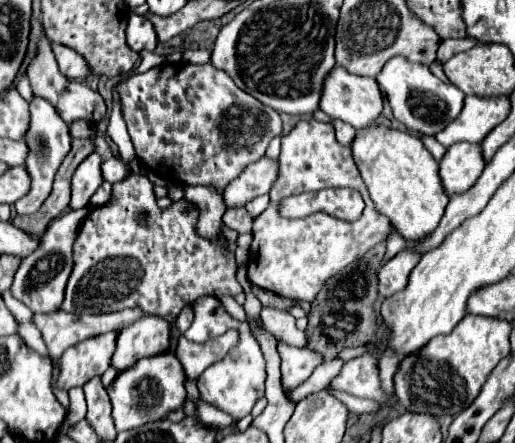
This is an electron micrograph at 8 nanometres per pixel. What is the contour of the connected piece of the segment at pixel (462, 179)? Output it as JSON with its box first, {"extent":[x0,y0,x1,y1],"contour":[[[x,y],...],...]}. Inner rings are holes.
{"extent":[440,144,486,194],"contour":[[[454,144],[446,150],[444,158],[440,160],[440,176],[442,176],[442,184],[446,188],[448,194],[460,194],[466,192],[482,174],[486,162],[484,156],[480,156],[480,144]]]}

